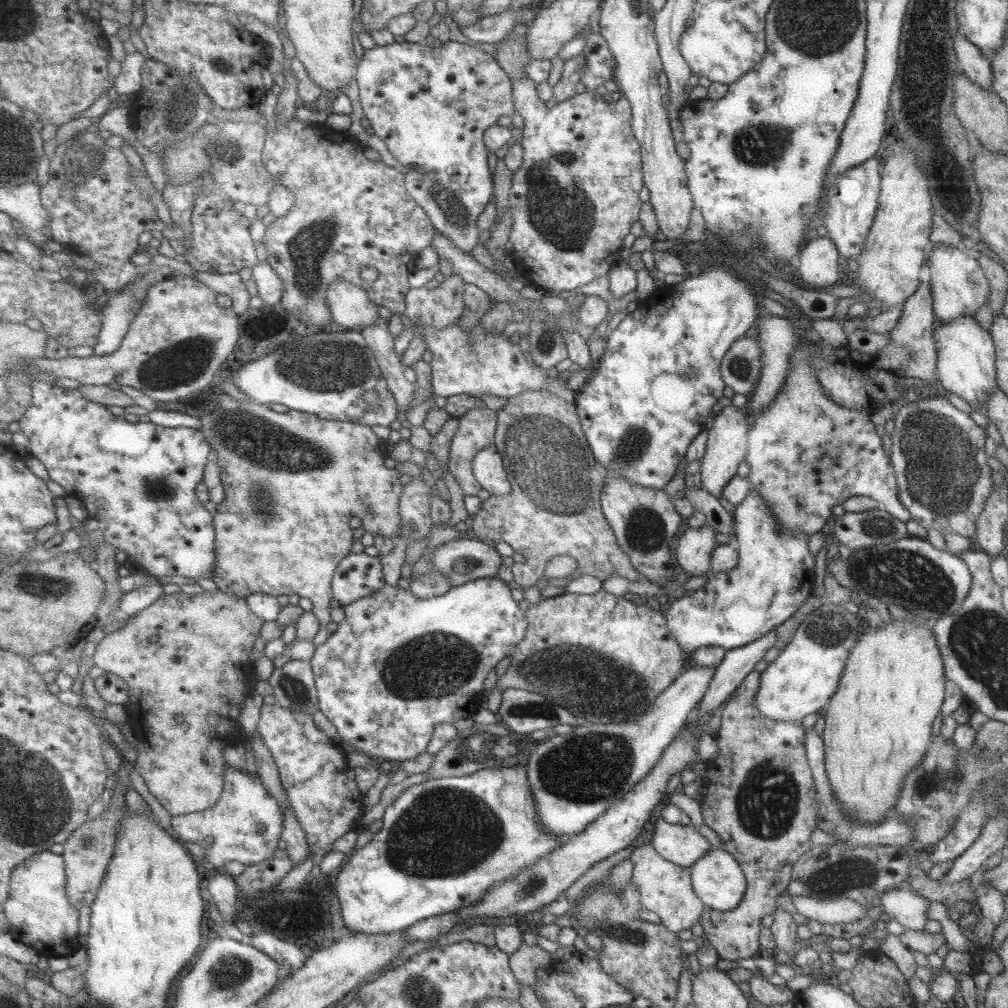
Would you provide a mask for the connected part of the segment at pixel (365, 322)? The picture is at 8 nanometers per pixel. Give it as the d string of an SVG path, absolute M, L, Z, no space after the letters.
M338 280L328 292L331 314L337 325L350 331L363 331L379 321L379 307L365 288Z

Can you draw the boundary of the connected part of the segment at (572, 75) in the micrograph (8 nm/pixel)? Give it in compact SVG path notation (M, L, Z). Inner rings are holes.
M600 33L587 35L578 55L562 62L561 79L553 87L557 104L581 93L593 93L599 84L612 78L611 51Z

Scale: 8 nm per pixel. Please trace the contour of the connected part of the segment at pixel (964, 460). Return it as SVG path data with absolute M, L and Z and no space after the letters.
M941 396L927 398L921 402L902 401L893 415L895 430L890 435L889 461L895 475L898 501L907 509L910 519L917 521L921 528L935 528L939 534L955 532L966 538L976 548L975 521L983 510L984 502L992 491L992 470L983 453L986 433L969 417L969 414L953 407Z

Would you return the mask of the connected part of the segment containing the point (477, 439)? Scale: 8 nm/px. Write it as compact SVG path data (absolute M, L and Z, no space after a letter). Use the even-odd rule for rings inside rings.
M473 408L459 417L459 430L455 433L448 470L461 486L463 494L477 496L483 485L474 475L473 462L477 453L496 442L497 412L490 408Z

